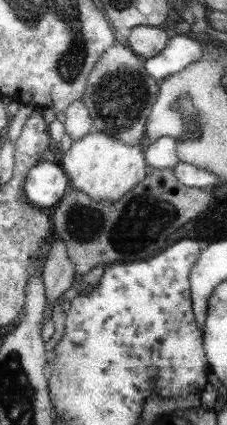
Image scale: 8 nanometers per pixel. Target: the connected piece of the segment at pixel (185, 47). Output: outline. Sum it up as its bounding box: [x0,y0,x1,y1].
[144,35,204,80]

